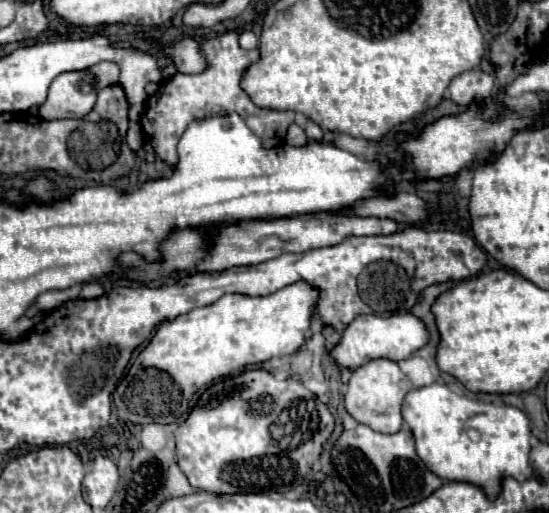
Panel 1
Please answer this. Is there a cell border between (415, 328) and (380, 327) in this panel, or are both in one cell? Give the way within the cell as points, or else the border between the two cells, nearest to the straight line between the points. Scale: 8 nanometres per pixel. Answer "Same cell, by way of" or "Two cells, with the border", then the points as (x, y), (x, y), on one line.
Same cell, by way of (404, 331)

